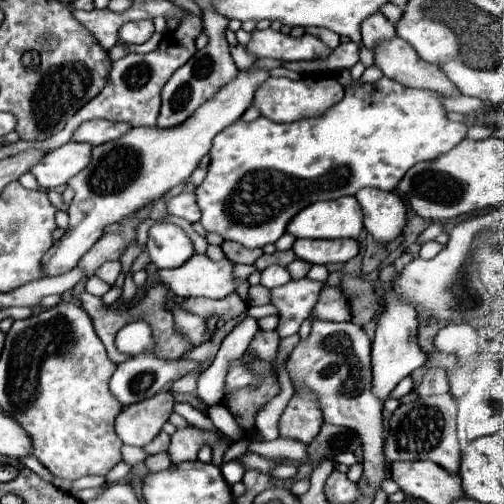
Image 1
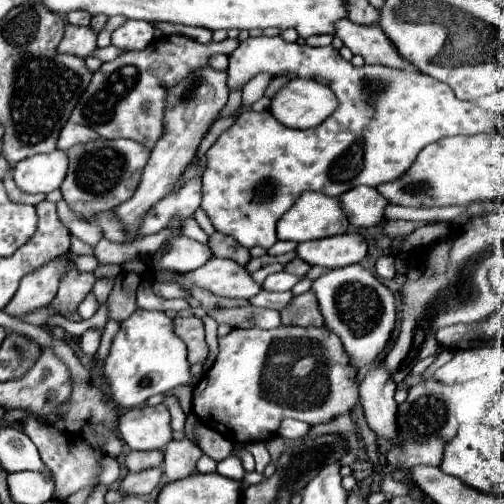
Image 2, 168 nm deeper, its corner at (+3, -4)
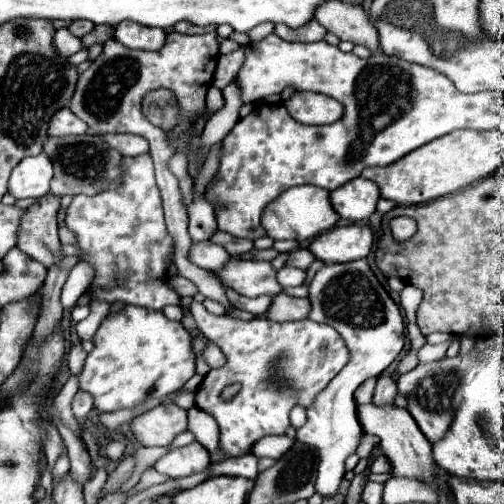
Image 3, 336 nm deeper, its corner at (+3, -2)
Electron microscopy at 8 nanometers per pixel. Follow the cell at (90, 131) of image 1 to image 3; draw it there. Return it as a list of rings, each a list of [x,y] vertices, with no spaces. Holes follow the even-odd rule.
[[[60,108],[60,112],[54,112],[54,116],[50,116],[50,136],[68,136],[84,132],[88,132],[88,126],[78,120],[78,116],[74,116],[74,112],[70,112],[68,108]]]

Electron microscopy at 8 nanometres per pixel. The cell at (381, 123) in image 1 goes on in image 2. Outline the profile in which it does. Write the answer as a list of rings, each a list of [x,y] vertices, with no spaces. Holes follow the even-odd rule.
[[[280,36],[266,38],[248,38],[230,54],[228,78],[230,76],[256,76],[260,72],[270,72],[272,76],[280,72],[294,72],[300,78],[312,78],[318,74],[326,78],[329,87],[338,100],[338,110],[324,120],[324,124],[308,130],[292,130],[282,126],[270,112],[252,112],[246,110],[238,120],[220,134],[214,146],[206,152],[206,172],[202,174],[201,208],[208,214],[214,228],[226,236],[232,236],[238,244],[246,248],[262,246],[270,248],[276,238],[276,222],[282,218],[290,206],[300,198],[302,192],[322,192],[326,196],[342,196],[344,192],[356,186],[380,186],[402,176],[410,164],[416,160],[418,152],[438,142],[446,136],[470,136],[480,132],[492,132],[498,128],[498,114],[486,112],[472,102],[462,102],[454,96],[452,88],[444,82],[430,78],[422,72],[402,72],[386,66],[368,66],[354,68],[346,62],[338,50],[332,46],[312,48],[308,44],[290,44]]]

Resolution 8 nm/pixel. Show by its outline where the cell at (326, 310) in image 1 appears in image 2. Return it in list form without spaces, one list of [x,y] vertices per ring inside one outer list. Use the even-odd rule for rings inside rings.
[[[312,290],[306,294],[294,296],[290,306],[286,306],[280,312],[280,316],[286,326],[326,326],[318,310],[318,300],[314,298]]]

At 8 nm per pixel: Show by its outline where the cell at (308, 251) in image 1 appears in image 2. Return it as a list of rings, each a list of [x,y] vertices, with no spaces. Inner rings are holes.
[[[354,232],[354,234],[302,242],[298,244],[296,254],[310,266],[342,268],[342,266],[358,264],[366,256],[366,250],[368,250],[366,240]]]

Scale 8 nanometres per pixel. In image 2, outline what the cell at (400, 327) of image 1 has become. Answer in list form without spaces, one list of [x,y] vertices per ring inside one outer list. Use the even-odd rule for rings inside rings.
[[[382,362],[368,368],[364,380],[360,382],[360,404],[364,408],[368,426],[376,436],[396,440],[396,402],[394,402],[396,382],[386,374]]]

